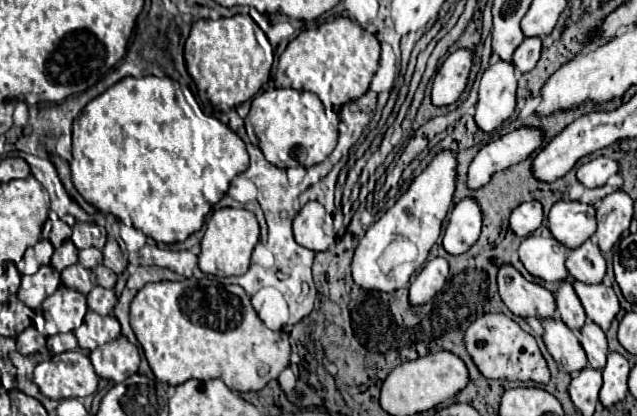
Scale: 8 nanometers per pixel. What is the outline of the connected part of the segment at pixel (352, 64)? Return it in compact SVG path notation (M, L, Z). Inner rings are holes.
M338 16L334 21L302 31L288 43L286 51L279 58L274 82L277 88L290 87L298 91L310 91L318 95L326 111L338 113L344 103L354 101L368 91L379 61L378 39L362 29L358 23Z

